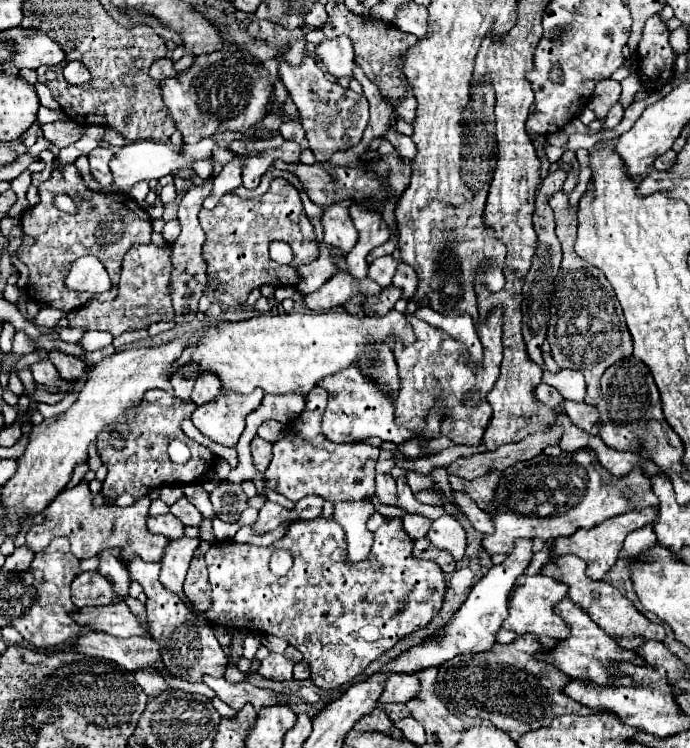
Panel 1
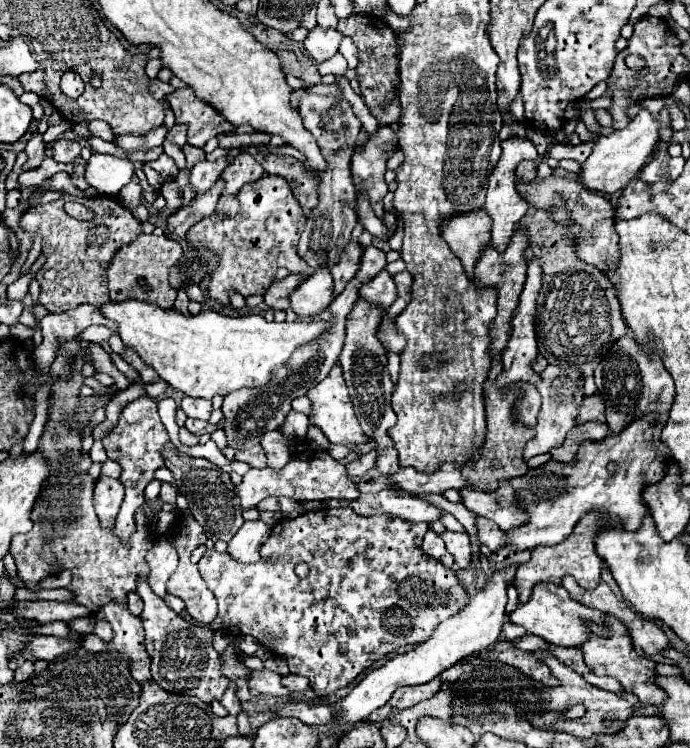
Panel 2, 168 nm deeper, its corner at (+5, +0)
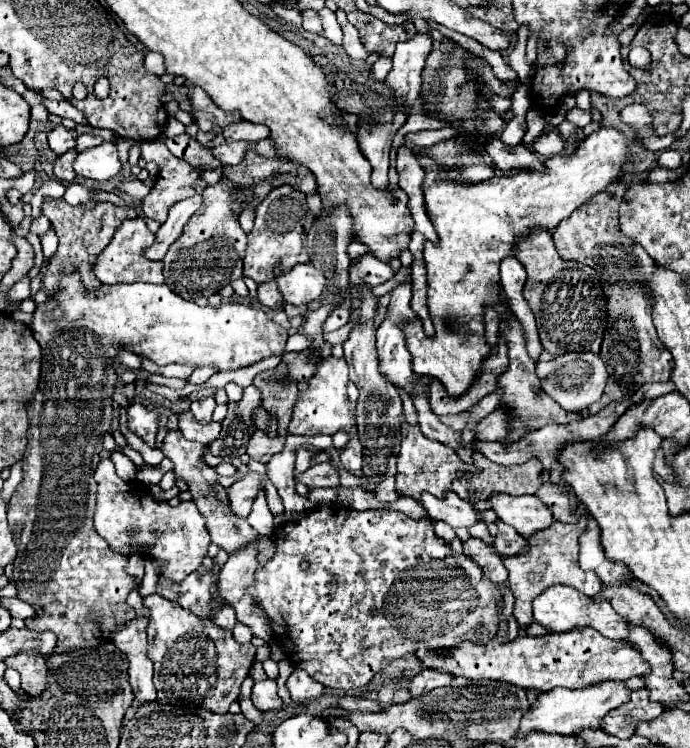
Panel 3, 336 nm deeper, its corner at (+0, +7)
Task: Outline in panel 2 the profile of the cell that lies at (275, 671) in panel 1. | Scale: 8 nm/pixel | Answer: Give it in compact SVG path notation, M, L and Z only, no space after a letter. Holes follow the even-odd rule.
M263 669L263 671L253 671L251 681L249 681L249 691L251 695L273 695L273 697L287 697L289 691L281 685L281 675L275 671Z

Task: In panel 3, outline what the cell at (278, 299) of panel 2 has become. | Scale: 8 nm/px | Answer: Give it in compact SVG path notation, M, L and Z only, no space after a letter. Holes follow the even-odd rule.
M270 280L266 284L258 284L258 300L260 300L260 304L264 304L268 308L276 308L276 306L280 306L284 302L284 296L278 290L276 282Z

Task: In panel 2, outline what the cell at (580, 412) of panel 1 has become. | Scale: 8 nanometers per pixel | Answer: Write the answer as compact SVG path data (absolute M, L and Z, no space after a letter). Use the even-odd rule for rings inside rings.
M591 395L585 397L583 405L579 407L579 423L587 423L587 421L605 421L605 403L601 401L599 395Z

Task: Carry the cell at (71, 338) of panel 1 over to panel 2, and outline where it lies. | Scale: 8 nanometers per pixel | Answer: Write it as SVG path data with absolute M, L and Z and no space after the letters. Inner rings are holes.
M89 327L89 329L85 329L79 337L83 339L83 341L87 341L87 343L97 343L97 345L101 345L107 353L111 353L111 349L109 349L109 337L113 335L113 331L109 329L109 327Z

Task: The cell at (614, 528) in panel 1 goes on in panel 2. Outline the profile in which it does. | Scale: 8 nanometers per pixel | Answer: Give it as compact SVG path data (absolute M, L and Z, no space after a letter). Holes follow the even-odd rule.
M587 513L585 517L581 517L581 521L575 525L573 533L565 541L561 541L559 545L553 545L553 547L533 549L531 559L525 565L517 567L515 579L511 581L511 585L517 587L517 591L519 591L519 603L529 601L529 593L533 591L533 585L547 583L547 581L561 585L561 579L565 575L571 575L573 579L577 579L577 583L583 589L595 589L601 581L601 569L603 569L603 561L595 553L595 533L597 533L599 525L605 525L605 515L603 513Z

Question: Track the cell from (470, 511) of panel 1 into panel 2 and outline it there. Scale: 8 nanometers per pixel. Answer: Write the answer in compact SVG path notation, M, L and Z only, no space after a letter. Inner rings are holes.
M479 517L477 525L479 525L479 541L483 545L487 545L491 551L497 551L507 543L505 533L493 521L489 521L485 517Z

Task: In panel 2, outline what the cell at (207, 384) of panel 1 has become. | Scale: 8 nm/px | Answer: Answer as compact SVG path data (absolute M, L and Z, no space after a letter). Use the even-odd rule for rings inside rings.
M185 397L185 399L181 401L181 409L183 409L183 413L185 413L187 417L207 421L207 419L209 419L209 415L211 415L211 401Z

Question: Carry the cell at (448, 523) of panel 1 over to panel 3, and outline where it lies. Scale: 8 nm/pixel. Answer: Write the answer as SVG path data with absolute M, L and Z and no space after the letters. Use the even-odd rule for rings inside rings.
M468 538L466 542L462 542L462 546L464 546L464 554L472 558L494 584L506 582L508 574L506 574L506 568L502 566L498 552L494 552L490 546L486 546L478 538Z

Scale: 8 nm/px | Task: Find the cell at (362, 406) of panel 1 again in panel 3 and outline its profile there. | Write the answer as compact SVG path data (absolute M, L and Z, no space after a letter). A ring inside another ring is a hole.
M328 356L322 362L322 366L318 366L318 374L314 374L314 378L310 378L308 390L298 394L288 432L314 436L314 434L336 434L338 430L344 430L350 438L354 438L356 436L356 416L350 408L350 398L348 398L346 360Z

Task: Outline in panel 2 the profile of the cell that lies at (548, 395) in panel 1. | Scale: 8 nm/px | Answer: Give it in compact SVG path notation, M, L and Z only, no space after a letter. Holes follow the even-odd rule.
M523 383L523 397L521 397L521 401L519 401L517 419L519 419L523 425L527 425L527 427L535 427L540 407L541 395L537 393L535 385Z

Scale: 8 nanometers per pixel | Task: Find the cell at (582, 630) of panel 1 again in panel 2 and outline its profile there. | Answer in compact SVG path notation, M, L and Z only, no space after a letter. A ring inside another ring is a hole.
M613 615L607 617L607 629L609 629L611 637L603 639L603 637L591 635L591 639L581 647L581 649L583 649L583 655L585 655L587 667L589 667L595 675L615 677L615 679L625 687L625 691L635 693L635 695L641 699L641 703L661 705L661 701L665 701L665 691L653 683L655 663L653 663L651 659L647 661L647 657L635 653L633 643L631 643L631 637L629 637L629 631L627 631L627 627L625 627L617 617L613 617Z

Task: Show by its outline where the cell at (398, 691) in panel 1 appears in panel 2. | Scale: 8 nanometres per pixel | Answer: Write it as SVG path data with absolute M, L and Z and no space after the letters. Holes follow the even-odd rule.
M429 681L425 685L413 685L413 687L401 687L393 693L389 705L395 709L409 709L429 697L433 697L437 691L441 691L441 681Z

